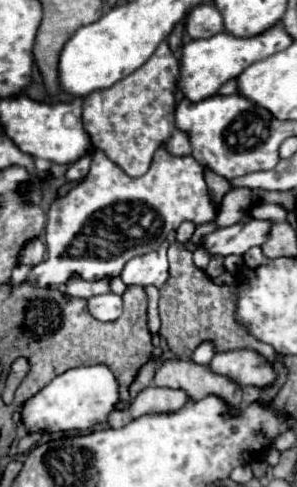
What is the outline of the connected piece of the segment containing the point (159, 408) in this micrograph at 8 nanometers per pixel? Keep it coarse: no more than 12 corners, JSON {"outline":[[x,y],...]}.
{"outline":[[149,386],[131,406],[113,410],[111,428],[145,414],[169,414],[185,406],[181,390]]}

